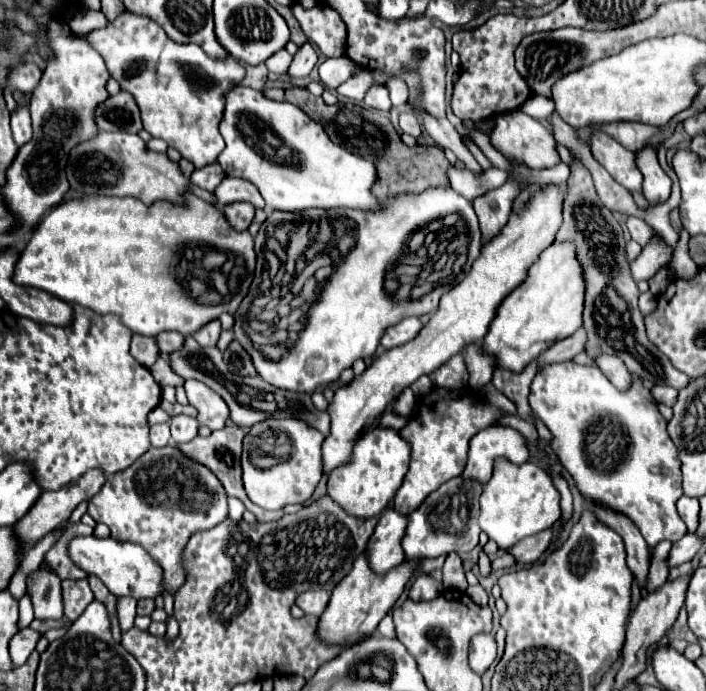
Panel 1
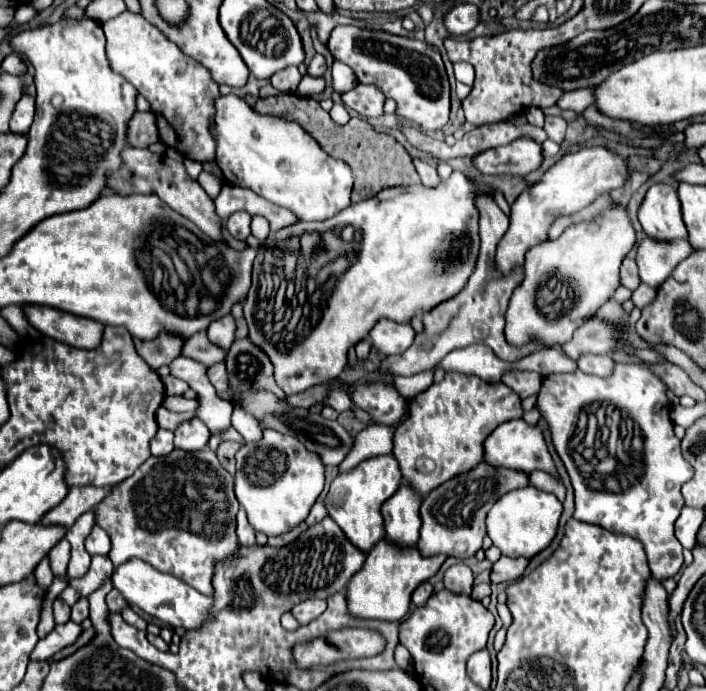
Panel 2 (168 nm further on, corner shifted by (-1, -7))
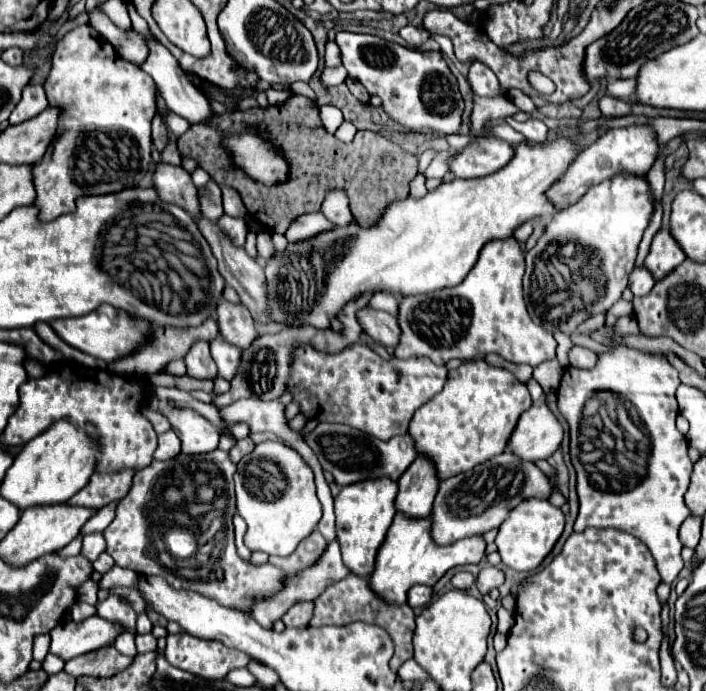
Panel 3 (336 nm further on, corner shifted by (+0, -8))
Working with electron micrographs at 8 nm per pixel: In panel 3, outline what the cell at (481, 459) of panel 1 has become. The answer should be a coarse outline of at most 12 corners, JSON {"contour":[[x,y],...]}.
{"contour":[[545,403],[519,417],[507,447],[523,461],[557,451],[563,425]]}

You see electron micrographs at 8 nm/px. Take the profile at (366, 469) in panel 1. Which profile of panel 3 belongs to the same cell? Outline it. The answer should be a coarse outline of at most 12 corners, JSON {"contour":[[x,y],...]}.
{"contour":[[397,483],[347,485],[335,499],[345,567],[369,577]]}

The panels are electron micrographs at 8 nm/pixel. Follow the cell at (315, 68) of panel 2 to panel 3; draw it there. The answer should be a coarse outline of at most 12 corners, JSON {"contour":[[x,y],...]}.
{"contour":[[333,37],[327,41],[325,65],[341,65],[341,51]]}

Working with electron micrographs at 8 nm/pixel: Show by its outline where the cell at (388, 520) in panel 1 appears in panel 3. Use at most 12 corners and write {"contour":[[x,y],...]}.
{"contour":[[421,455],[397,481],[397,511],[429,517],[439,477]]}

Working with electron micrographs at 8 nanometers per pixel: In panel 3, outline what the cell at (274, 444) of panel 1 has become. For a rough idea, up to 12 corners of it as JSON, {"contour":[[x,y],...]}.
{"contour":[[259,443],[237,463],[251,551],[289,557],[321,519],[297,451]]}

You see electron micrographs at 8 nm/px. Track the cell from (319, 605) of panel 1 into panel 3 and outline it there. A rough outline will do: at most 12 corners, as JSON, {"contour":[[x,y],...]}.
{"contour":[[301,601],[283,615],[285,627],[307,627],[313,603]]}

